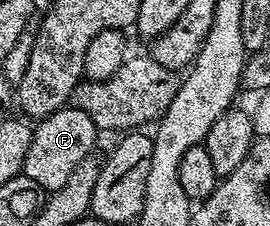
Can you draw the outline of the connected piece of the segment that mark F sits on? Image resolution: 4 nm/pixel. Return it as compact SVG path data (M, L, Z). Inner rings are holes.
M63 107L55 111L52 115L41 118L33 126L32 144L28 146L28 155L24 155L24 167L21 176L33 179L35 183L40 183L40 187L47 194L52 194L76 171L84 159L95 152L94 144L100 137L100 130L84 115L84 111L77 107Z

